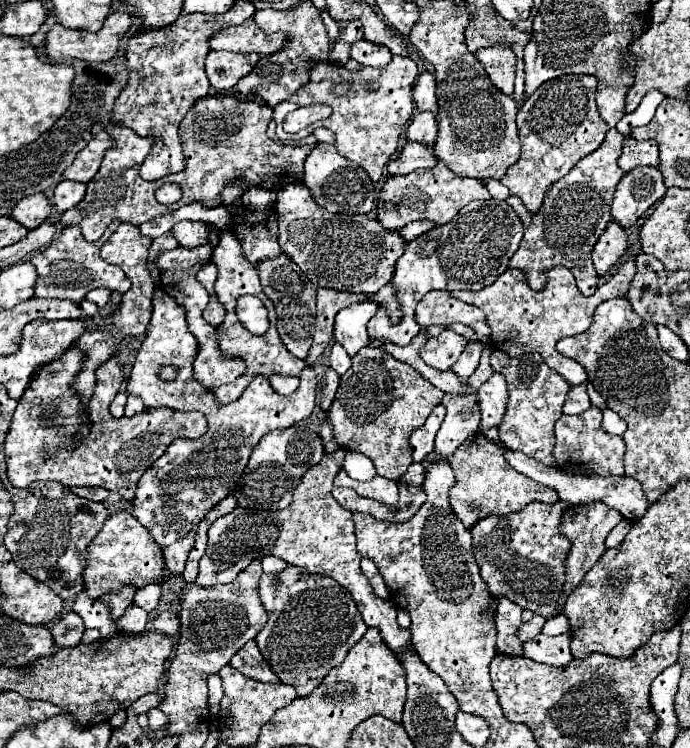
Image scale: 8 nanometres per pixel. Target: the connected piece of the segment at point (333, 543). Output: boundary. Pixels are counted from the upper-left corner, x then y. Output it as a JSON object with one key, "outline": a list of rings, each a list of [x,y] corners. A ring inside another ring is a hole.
{"outline":[[[344,449],[324,453],[322,461],[312,465],[302,475],[298,489],[294,491],[292,505],[282,511],[256,511],[236,507],[232,513],[218,517],[208,529],[206,553],[200,559],[200,571],[194,585],[214,587],[218,583],[232,583],[236,575],[248,567],[252,559],[264,555],[276,555],[290,565],[306,567],[310,573],[332,577],[354,597],[362,619],[370,627],[378,627],[384,643],[394,653],[406,653],[412,647],[410,629],[402,629],[396,623],[396,607],[392,601],[378,599],[368,585],[368,579],[360,571],[360,555],[356,551],[352,513],[340,509],[332,497],[332,481],[344,463]]]}

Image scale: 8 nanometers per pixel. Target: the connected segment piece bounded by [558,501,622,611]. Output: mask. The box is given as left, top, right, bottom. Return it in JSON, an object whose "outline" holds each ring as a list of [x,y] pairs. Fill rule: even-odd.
{"outline":[[[592,501],[588,505],[576,505],[576,507],[568,507],[562,515],[562,523],[560,523],[560,533],[564,537],[568,537],[570,541],[570,551],[568,551],[568,557],[566,557],[566,583],[564,583],[564,589],[562,589],[562,595],[560,595],[560,601],[558,601],[558,611],[562,611],[564,603],[566,603],[566,597],[570,595],[570,591],[582,581],[582,577],[586,575],[586,571],[602,557],[602,553],[606,551],[606,535],[610,533],[610,529],[614,525],[618,525],[622,521],[622,515],[612,509],[612,507],[606,507],[604,503],[600,501]]]}

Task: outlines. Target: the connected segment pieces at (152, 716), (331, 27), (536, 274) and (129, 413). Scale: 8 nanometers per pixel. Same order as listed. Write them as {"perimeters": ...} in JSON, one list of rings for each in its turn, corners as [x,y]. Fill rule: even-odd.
{"perimeters":[[[[150,709],[148,713],[148,729],[150,731],[160,731],[160,729],[164,729],[166,725],[168,725],[168,715],[166,713],[162,713],[160,709]]],[[[322,11],[322,21],[324,21],[324,25],[326,25],[328,37],[330,37],[332,41],[336,41],[336,39],[340,37],[340,27],[338,27],[338,23],[328,15],[328,11]]],[[[610,129],[600,149],[582,157],[566,177],[550,185],[540,207],[540,213],[528,213],[526,205],[514,195],[506,199],[506,203],[516,209],[524,225],[524,237],[520,241],[516,255],[512,255],[510,259],[510,267],[526,271],[530,283],[542,287],[544,271],[554,265],[564,265],[574,273],[578,289],[584,295],[590,295],[596,289],[598,275],[592,265],[592,247],[596,245],[598,237],[602,235],[610,221],[612,195],[618,181],[624,175],[624,171],[618,167],[622,139],[624,137],[616,129]]],[[[128,395],[128,403],[126,403],[126,417],[134,417],[136,413],[144,411],[144,403],[140,397],[136,395]]]]}

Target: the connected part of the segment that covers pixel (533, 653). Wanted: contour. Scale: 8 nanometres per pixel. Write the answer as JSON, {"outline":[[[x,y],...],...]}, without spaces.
{"outline":[[[538,633],[534,639],[522,643],[522,651],[524,651],[524,657],[534,659],[538,663],[566,667],[572,661],[570,633],[562,633],[554,637]]]}

